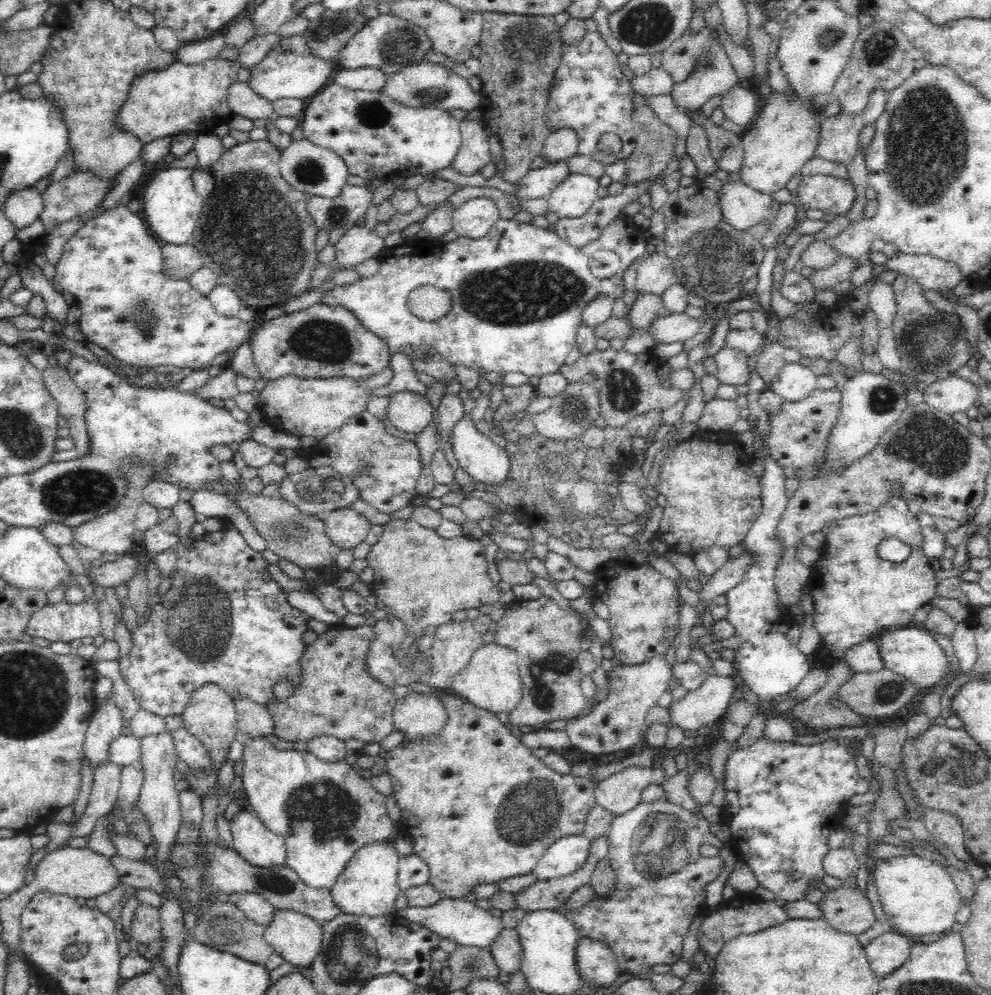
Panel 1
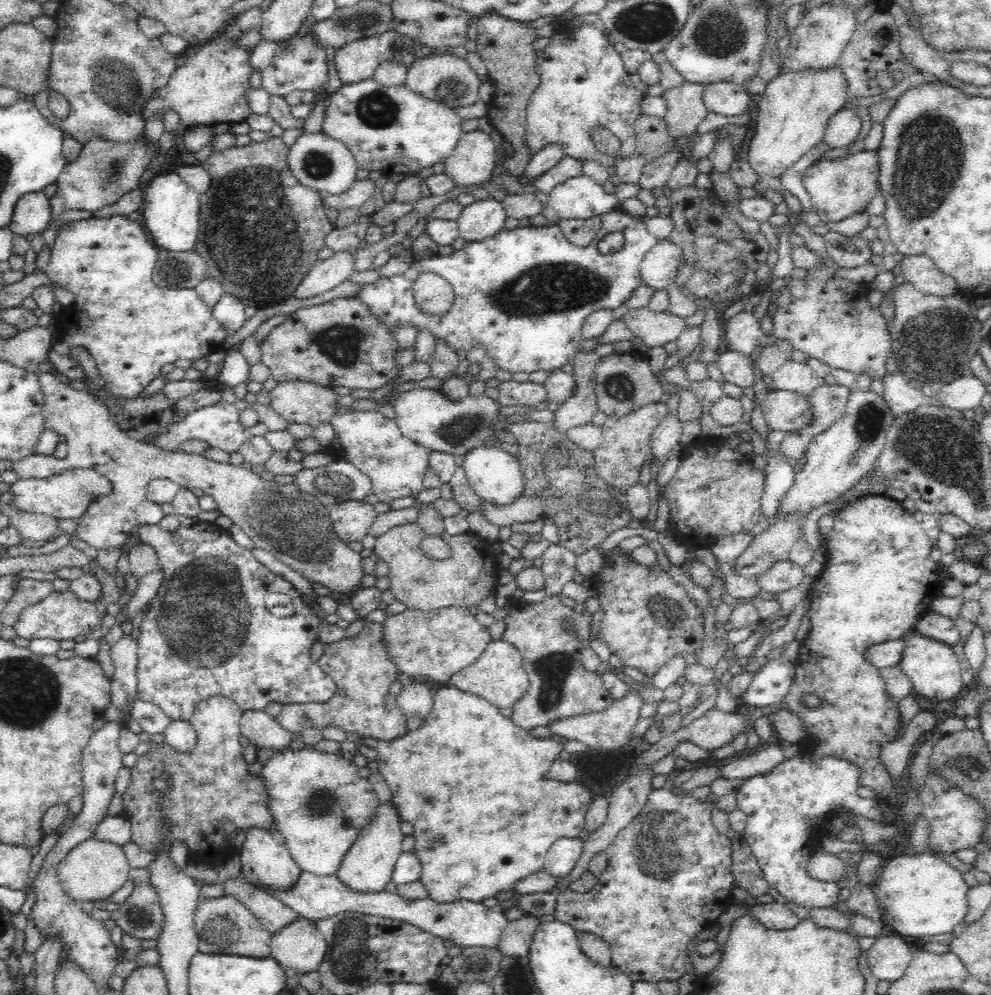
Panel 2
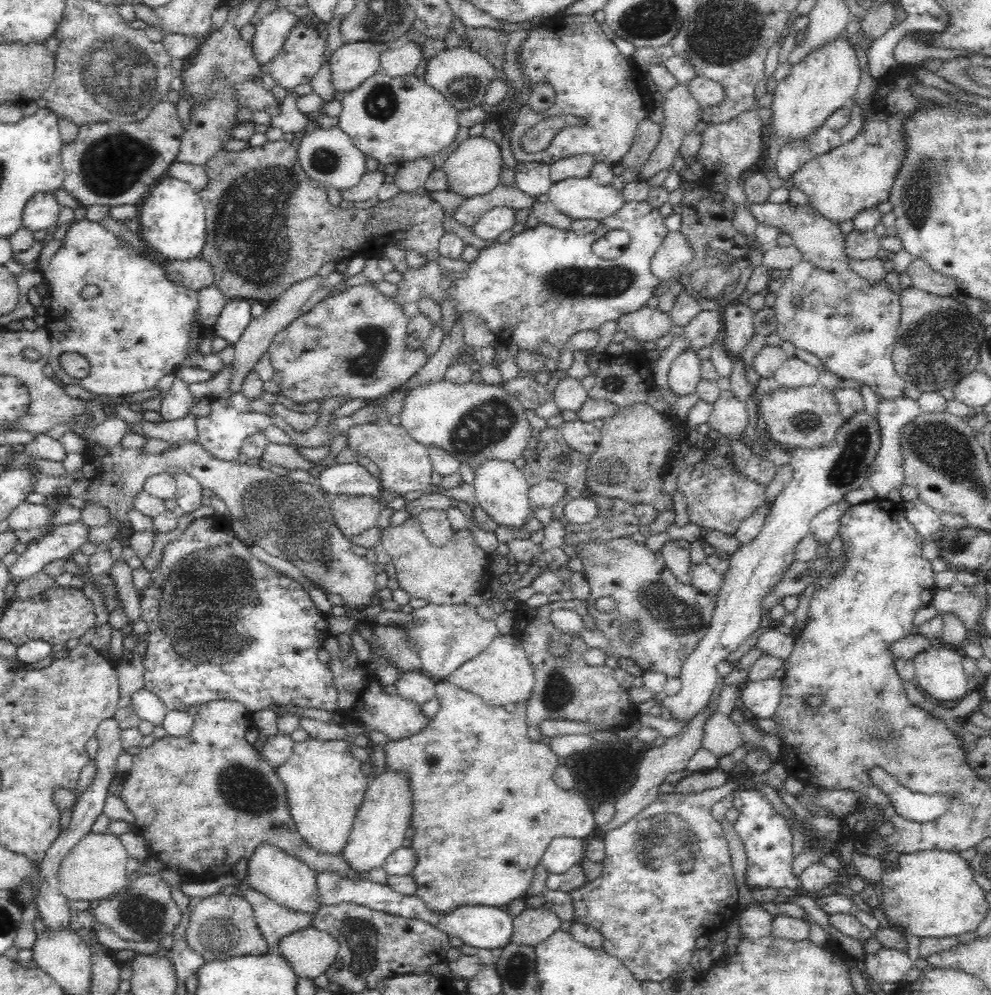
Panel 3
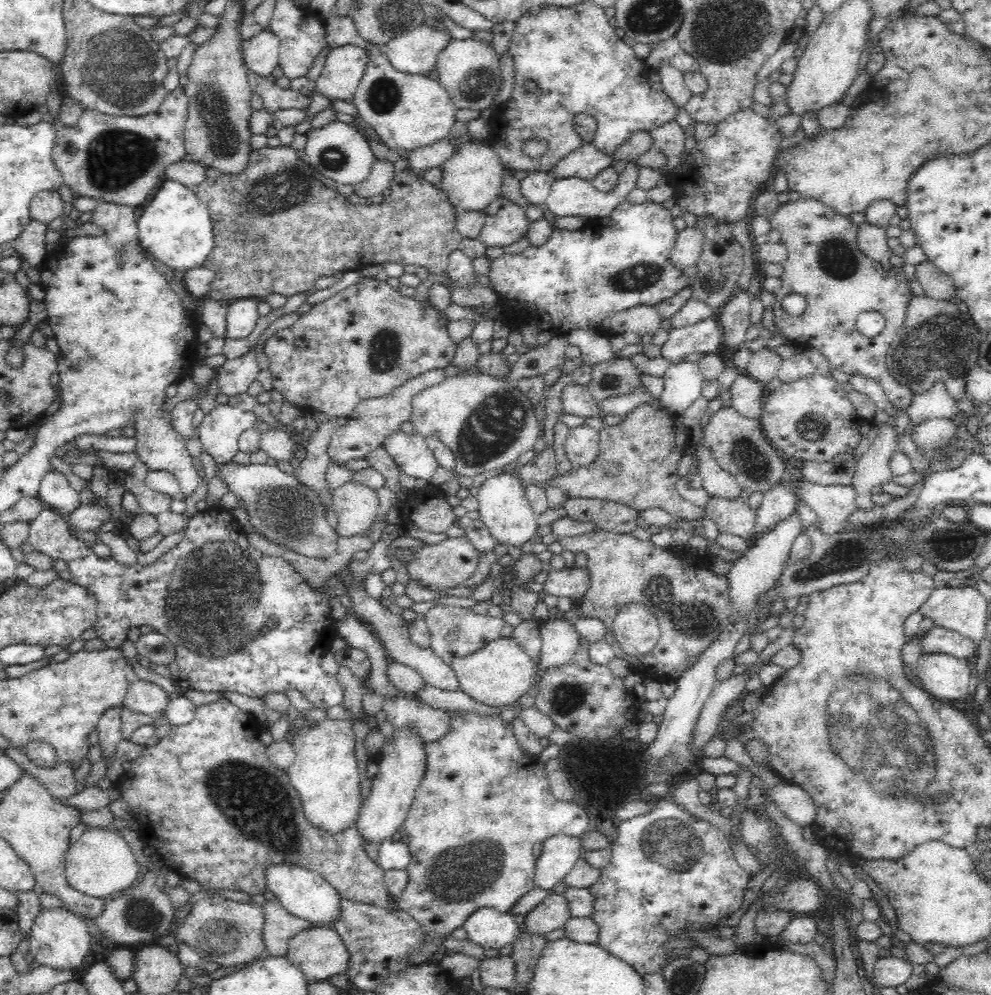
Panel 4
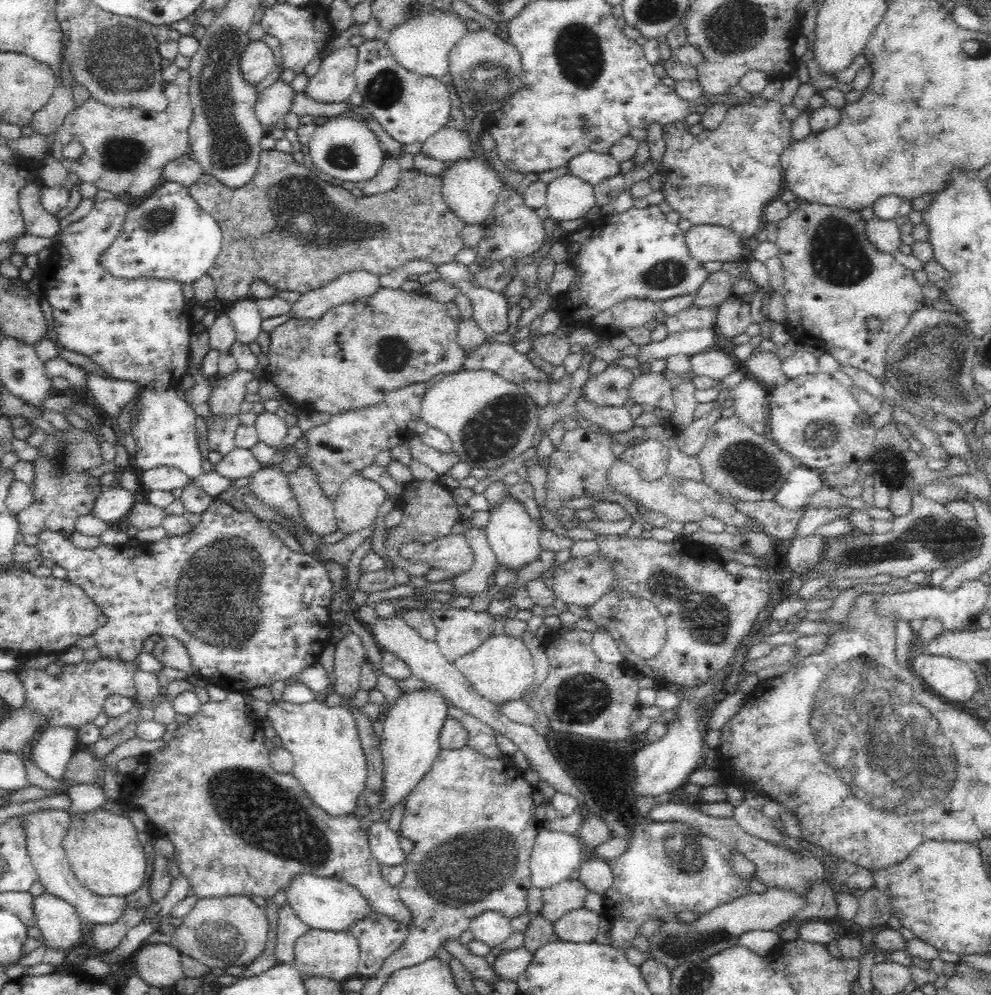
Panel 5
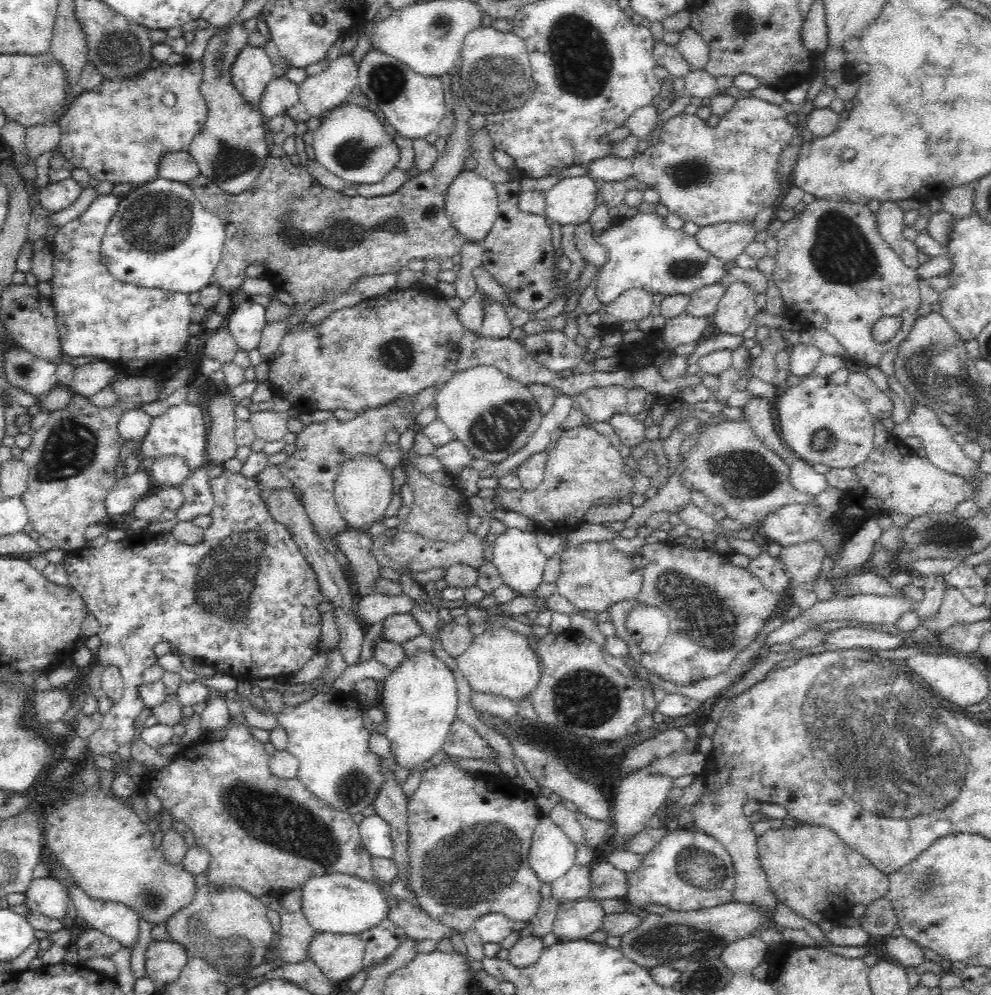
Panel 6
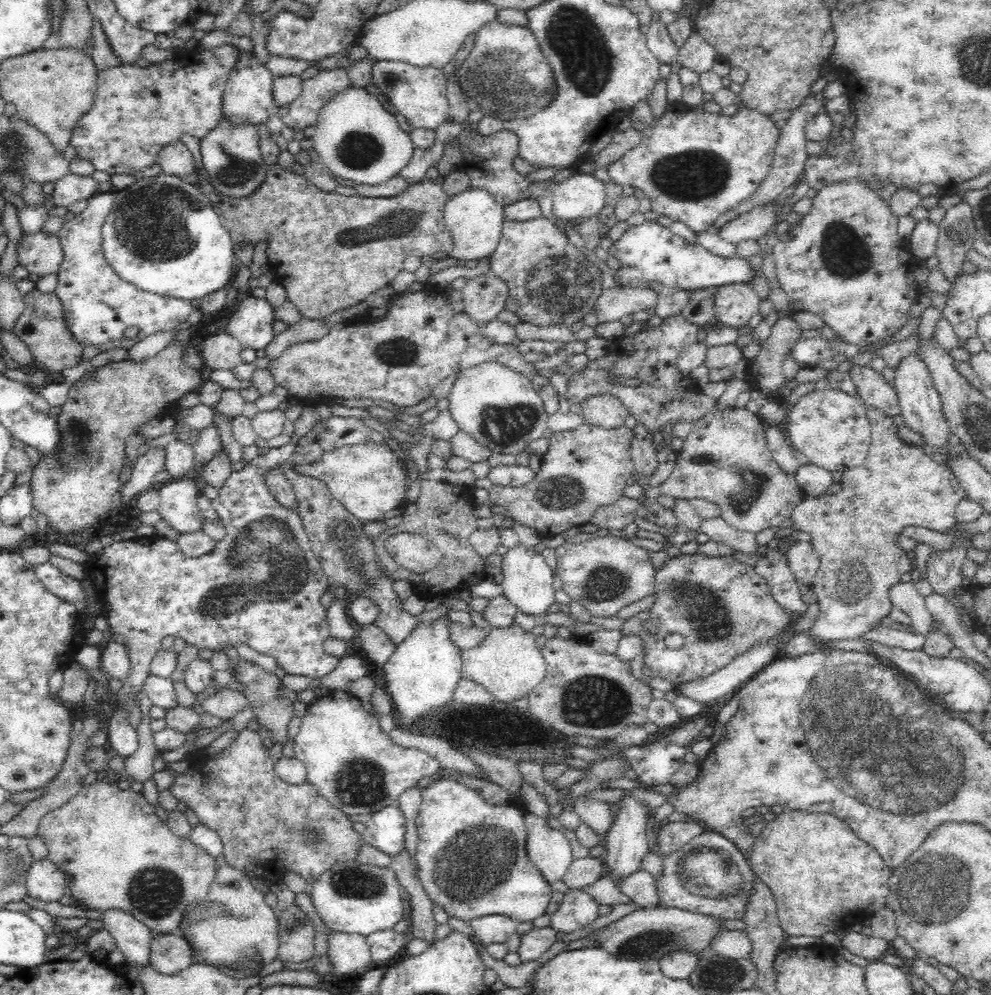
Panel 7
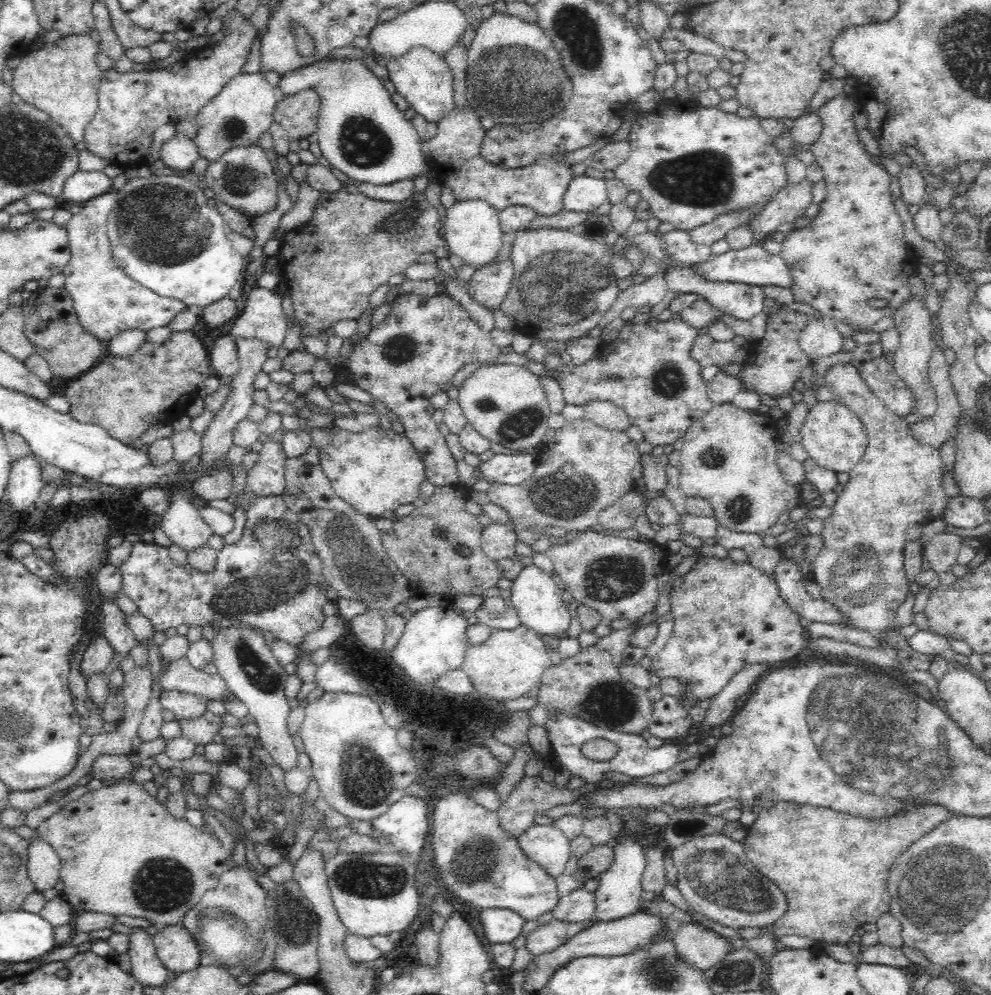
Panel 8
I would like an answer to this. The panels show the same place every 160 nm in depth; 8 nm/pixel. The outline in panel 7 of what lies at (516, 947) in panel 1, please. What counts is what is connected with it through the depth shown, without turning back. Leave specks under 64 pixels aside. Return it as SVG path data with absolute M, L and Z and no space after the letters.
M586 857L574 858L568 867L566 874L560 878L571 890L582 891L584 886L588 887L599 878L606 875L607 869L599 858Z

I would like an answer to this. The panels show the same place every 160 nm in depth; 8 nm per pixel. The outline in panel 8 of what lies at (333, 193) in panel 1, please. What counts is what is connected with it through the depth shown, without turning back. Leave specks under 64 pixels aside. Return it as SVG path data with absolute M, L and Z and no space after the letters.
M360 59L317 60L315 63L287 72L281 77L278 87L283 97L294 96L306 89L314 89L320 95L321 108L315 133L318 135L322 156L340 177L384 185L410 179L428 171L424 165L420 136L411 125L411 121L406 120L405 114L398 111L392 103L391 94L383 88L381 78L374 76Z

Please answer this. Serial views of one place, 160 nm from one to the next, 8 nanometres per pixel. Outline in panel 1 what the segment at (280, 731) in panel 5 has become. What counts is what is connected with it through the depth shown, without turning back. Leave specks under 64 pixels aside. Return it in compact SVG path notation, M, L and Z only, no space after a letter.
M248 735L242 746L241 790L246 793L248 809L264 823L267 830L284 838L284 864L294 870L300 881L312 888L331 890L357 850L386 841L395 834L393 820L386 810L386 796L374 789L368 779L356 775L345 760L324 762L310 752L276 749L267 737Z

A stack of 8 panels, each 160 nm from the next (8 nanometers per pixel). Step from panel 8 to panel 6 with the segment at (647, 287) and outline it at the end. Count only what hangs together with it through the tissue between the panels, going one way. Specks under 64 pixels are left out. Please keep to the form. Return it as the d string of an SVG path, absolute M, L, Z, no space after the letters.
M628 289L616 300L603 304L598 313L602 324L639 322L652 312L652 294L642 289Z

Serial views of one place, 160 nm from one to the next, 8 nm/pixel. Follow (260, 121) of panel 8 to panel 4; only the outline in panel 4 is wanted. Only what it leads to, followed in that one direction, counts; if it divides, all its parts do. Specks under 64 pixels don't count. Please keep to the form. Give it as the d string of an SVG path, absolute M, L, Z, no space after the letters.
M264 27L250 40L242 43L241 51L246 67L259 76L269 78L279 66L280 39Z

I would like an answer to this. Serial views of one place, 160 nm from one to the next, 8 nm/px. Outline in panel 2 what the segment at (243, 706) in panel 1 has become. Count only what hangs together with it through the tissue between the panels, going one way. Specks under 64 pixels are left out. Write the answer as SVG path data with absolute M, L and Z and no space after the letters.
M244 710L240 718L240 734L248 738L249 742L256 747L272 748L272 750L286 750L292 742L292 733L284 730L282 725L266 711Z

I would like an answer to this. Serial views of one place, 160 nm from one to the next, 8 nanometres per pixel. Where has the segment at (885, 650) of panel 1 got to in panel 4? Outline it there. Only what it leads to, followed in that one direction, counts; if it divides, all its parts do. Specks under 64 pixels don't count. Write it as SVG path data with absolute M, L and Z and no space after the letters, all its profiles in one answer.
M924 653L913 670L927 693L949 703L968 696L973 671L972 664L966 659L942 653Z

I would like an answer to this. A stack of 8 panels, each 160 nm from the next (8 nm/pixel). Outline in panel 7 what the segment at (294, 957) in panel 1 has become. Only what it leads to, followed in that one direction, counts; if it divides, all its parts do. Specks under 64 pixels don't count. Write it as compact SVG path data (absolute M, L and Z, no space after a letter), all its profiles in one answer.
M334 932L329 934L326 953L331 971L336 976L348 976L364 970L371 956L365 936L358 933Z

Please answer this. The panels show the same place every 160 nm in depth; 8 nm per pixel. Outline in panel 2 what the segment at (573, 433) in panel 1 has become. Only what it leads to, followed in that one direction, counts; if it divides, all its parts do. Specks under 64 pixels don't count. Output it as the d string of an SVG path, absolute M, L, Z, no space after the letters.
M579 350L571 360L574 392L558 404L550 423L558 431L566 433L571 428L590 424L599 412L593 376L595 364L600 360L594 352Z

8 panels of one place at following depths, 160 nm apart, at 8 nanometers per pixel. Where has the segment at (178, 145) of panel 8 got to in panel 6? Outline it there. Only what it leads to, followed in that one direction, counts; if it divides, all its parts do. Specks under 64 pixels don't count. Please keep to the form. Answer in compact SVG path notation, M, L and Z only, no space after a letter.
M189 152L166 154L157 168L157 176L171 181L189 183L201 172Z

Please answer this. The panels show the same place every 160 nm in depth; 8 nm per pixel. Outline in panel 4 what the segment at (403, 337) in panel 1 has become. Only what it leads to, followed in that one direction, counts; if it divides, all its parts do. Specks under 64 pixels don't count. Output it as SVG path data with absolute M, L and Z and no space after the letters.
M650 199L640 205L622 202L613 214L591 220L587 226L577 230L553 230L540 246L528 246L516 254L504 253L488 258L488 288L498 296L502 306L502 318L511 330L518 329L523 322L540 320L543 313L551 318L553 334L566 334L574 329L596 330L606 317L629 308L646 305L655 306L662 300L674 296L692 282L690 271L676 268L670 261L670 248L676 240L677 231L673 226L672 214L663 206Z

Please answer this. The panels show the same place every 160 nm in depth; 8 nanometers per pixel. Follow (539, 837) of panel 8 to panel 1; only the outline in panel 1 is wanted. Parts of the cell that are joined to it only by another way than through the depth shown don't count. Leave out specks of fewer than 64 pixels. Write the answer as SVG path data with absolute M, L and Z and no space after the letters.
M572 834L551 844L531 870L536 880L565 877L581 869L589 857L590 839Z

